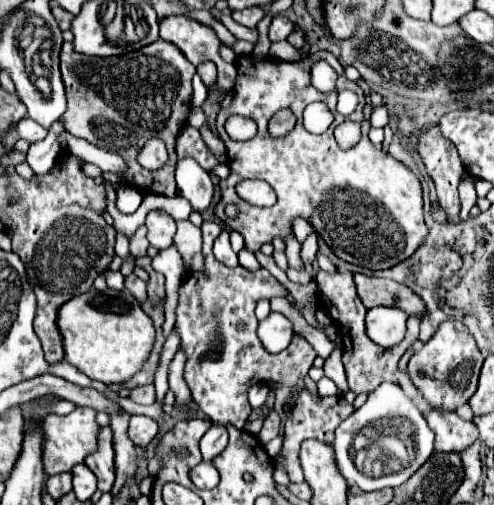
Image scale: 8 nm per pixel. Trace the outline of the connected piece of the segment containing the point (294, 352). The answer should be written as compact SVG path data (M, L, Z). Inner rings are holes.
M203 221L201 229L205 269L187 275L185 283L179 287L179 305L175 309L175 329L181 337L181 349L187 355L185 381L195 397L195 403L211 421L217 421L217 425L231 423L237 429L243 429L251 413L247 393L253 385L253 377L265 374L278 384L295 387L297 381L311 369L317 353L305 339L297 335L279 355L271 355L264 349L255 333L255 303L257 299L271 299L279 295L285 297L285 287L281 287L277 279L273 279L273 275L263 267L257 271L247 271L243 267L231 269L219 263L213 257L211 247L215 237L221 233L221 227L215 221ZM239 321L245 321L243 331L237 331Z

